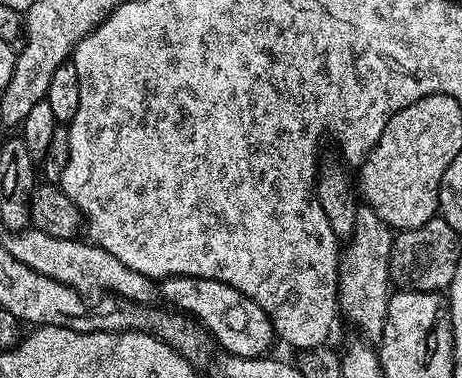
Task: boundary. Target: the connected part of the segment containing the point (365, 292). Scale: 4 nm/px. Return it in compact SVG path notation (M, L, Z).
M368 205L359 206L355 217L354 233L347 240L349 248L339 255L337 268L337 302L342 316L345 315L362 331L369 341L380 340L385 328L387 305L391 294L389 278L389 262L392 255L392 243L395 236L394 228L379 217L379 213Z

